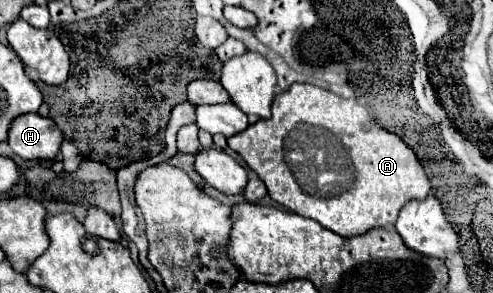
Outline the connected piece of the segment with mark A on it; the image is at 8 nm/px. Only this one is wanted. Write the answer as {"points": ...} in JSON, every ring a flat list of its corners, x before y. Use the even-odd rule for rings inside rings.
{"points":[[292,84,288,90,276,94,272,102,272,118,258,120,244,132,230,136,228,146,236,150,260,176,272,200,304,218,318,220,324,228,344,238,364,234,372,228,390,226,396,222,398,212,406,202,424,200,428,196,428,178,412,148,408,148,396,134,374,122,368,110,358,104,358,100,346,100,312,84],[300,122,318,124,330,130,348,148,350,160,358,170,352,190,328,198,316,198,302,192,282,158,282,140]]}

